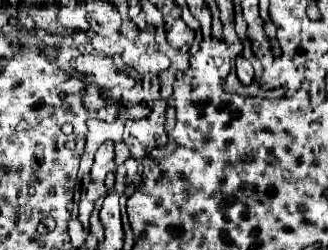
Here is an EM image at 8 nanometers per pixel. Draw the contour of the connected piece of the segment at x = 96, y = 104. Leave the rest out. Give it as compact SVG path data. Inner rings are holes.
M90 85L82 97L82 103L89 110L99 110L109 102L100 96L96 85Z

